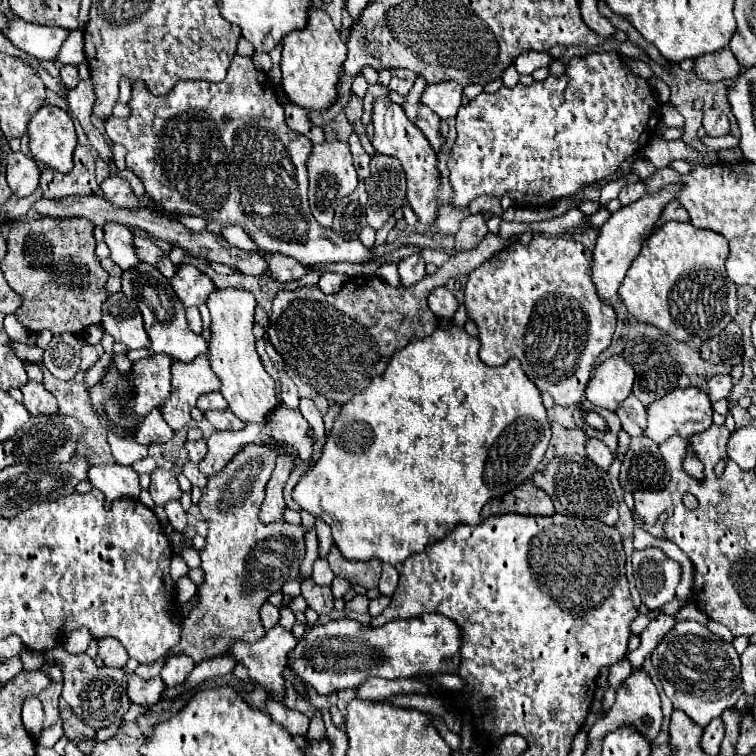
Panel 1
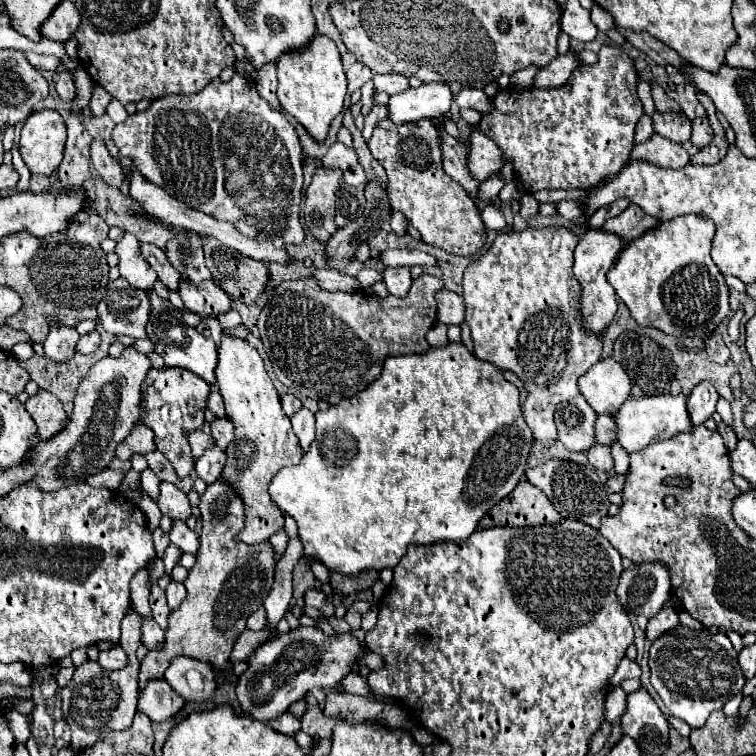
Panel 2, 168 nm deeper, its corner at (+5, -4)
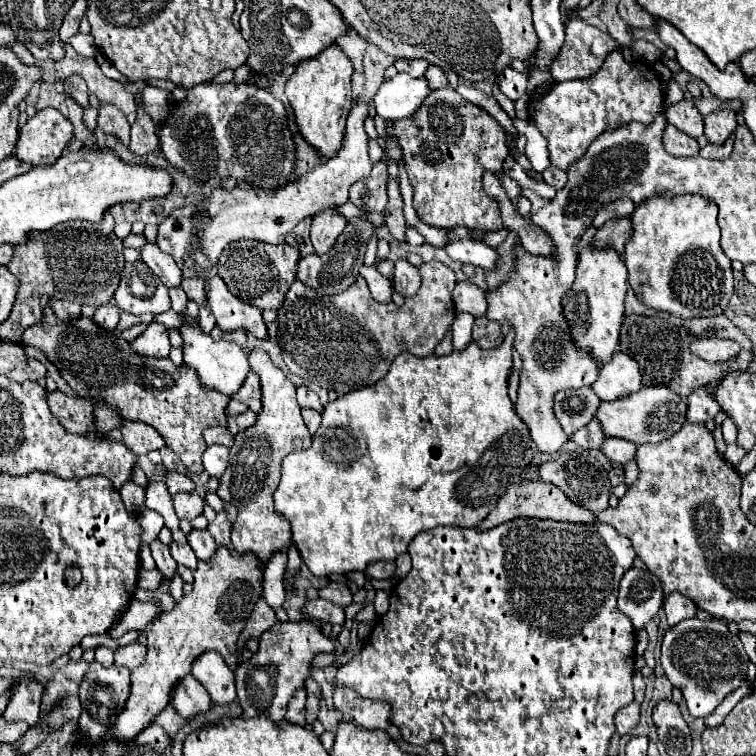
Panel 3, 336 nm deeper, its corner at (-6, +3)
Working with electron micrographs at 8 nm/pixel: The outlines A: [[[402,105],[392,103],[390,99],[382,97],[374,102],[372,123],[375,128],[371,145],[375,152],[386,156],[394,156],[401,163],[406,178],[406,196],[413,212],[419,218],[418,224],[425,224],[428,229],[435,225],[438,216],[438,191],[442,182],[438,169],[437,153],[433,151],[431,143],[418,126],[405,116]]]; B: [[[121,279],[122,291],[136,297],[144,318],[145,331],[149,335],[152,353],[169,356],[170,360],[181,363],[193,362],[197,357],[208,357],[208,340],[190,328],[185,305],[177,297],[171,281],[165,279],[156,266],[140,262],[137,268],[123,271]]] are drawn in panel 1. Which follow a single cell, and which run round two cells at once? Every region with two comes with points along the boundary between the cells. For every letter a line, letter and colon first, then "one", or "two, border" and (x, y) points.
A: one
B: one

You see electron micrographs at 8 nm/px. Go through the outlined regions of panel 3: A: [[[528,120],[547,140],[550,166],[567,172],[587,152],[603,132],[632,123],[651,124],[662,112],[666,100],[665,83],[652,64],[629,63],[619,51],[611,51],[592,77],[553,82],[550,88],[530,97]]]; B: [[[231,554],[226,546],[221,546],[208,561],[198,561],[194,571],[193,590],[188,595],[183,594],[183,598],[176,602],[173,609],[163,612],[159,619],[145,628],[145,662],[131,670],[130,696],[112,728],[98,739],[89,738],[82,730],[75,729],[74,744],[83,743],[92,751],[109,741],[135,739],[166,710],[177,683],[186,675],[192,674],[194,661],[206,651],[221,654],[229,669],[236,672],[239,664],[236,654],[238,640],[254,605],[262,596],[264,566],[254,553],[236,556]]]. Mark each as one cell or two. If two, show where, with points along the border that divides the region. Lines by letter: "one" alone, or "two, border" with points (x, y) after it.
A: one
B: one

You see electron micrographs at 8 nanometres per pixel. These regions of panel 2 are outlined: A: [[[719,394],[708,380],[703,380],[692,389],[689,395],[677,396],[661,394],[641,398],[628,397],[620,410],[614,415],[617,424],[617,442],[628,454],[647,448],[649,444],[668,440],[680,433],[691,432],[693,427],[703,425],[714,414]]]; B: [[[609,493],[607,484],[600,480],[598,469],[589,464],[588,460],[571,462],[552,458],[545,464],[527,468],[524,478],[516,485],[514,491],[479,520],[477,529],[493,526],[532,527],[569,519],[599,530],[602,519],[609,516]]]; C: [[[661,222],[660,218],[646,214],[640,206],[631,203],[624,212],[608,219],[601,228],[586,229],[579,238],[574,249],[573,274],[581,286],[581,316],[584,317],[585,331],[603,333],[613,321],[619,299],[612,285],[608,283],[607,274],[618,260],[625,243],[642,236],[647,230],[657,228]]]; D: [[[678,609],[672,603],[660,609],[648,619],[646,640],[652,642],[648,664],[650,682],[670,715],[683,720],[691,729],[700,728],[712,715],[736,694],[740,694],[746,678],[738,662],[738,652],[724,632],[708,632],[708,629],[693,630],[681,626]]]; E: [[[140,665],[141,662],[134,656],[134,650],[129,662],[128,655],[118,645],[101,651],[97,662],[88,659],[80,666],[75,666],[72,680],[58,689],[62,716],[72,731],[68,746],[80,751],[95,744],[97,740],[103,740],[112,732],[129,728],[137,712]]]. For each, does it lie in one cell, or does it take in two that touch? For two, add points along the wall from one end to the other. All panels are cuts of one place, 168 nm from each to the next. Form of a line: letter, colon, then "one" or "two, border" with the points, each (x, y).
A: two, border (687, 395), (686, 407), (693, 426)
B: two, border (524, 478), (535, 485), (547, 497), (561, 518)
C: two, border (601, 228), (616, 233), (625, 242)
D: two, border (679, 625), (665, 631), (652, 642)
E: two, border (97, 661), (101, 667), (109, 670), (120, 669), (128, 661)

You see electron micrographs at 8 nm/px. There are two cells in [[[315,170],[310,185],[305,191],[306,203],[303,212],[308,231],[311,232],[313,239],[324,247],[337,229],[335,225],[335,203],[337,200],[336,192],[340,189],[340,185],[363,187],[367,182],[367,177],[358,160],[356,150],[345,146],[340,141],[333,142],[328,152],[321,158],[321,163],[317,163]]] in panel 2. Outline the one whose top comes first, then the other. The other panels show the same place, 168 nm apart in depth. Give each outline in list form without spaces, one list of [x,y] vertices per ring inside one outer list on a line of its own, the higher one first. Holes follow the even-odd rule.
[[[334,141],[328,152],[321,158],[325,168],[333,168],[342,173],[341,183],[353,187],[363,187],[367,182],[366,173],[358,160],[356,150]]]
[[[317,163],[310,185],[305,191],[303,209],[305,224],[317,243],[324,247],[336,232],[335,203],[336,192],[340,189],[342,173],[333,168],[325,168]]]

